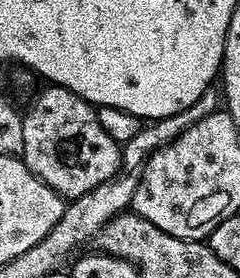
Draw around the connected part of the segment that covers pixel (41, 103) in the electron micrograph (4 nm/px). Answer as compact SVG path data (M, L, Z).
M50 84L45 88L47 90L40 91L38 99L36 99L30 107L25 107L22 116L22 123L24 124L24 148L22 149L20 157L23 164L25 164L37 178L44 180L44 184L51 186L57 194L62 195L63 199L73 200L80 196L84 196L88 192L92 192L97 188L97 186L104 184L108 180L112 180L112 176L116 176L116 172L120 167L122 167L122 146L116 140L112 140L112 136L108 136L108 132L104 132L104 128L100 125L100 120L98 119L97 109L95 109L91 103L85 102L80 96L76 96L76 92L72 92L63 86Z

